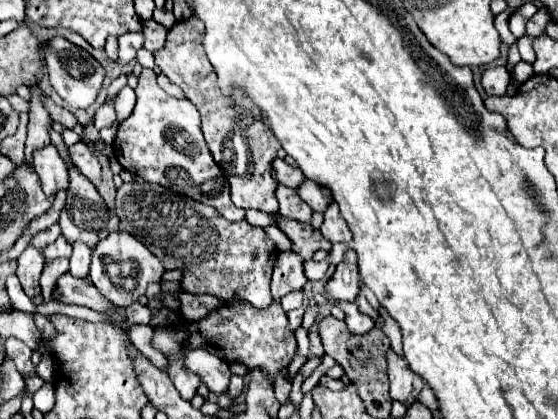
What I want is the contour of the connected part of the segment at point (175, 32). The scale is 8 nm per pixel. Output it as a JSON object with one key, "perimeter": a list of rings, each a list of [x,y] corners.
{"perimeter":[[[195,16],[187,18],[187,20],[179,20],[173,24],[173,28],[169,30],[167,34],[167,42],[165,46],[155,52],[155,64],[161,68],[161,72],[173,82],[177,84],[183,92],[185,92],[185,98],[189,98],[197,110],[201,112],[201,118],[203,118],[203,134],[205,134],[205,142],[213,154],[213,158],[217,158],[217,162],[221,162],[221,150],[223,150],[223,140],[225,140],[225,134],[231,134],[237,126],[237,122],[243,118],[243,114],[239,114],[241,110],[247,110],[249,114],[259,114],[259,110],[255,110],[255,106],[243,98],[241,94],[233,96],[233,98],[225,98],[217,86],[217,74],[211,66],[211,62],[207,60],[205,56],[205,50],[203,50],[203,22]]]}

